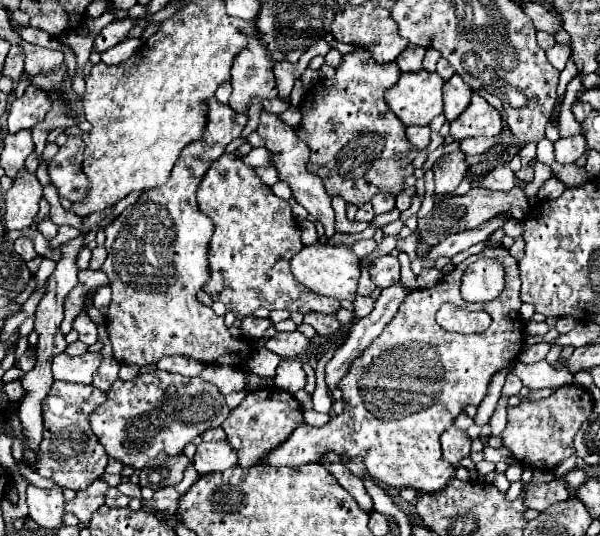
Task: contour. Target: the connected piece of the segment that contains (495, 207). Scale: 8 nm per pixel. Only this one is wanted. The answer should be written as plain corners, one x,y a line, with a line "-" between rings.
475,186
463,196
451,196
447,200
443,200
441,204
437,204
425,218
419,220
417,234
429,246
435,246
443,238
447,238
445,232
455,234
455,232
463,232
463,230
469,230
469,228
477,228
479,224
483,224
483,222
487,222
495,216
501,216
501,214
511,214
517,220
523,220
527,216
527,212
529,212
529,202
527,202
521,186
515,186
507,192
497,192
497,190
487,190
483,186

